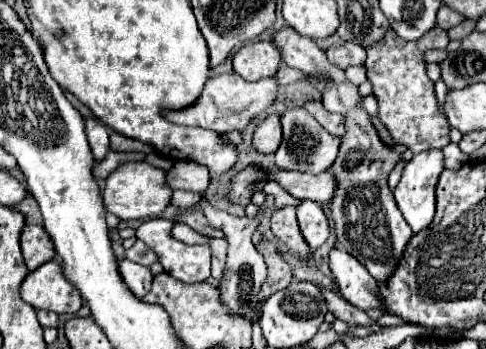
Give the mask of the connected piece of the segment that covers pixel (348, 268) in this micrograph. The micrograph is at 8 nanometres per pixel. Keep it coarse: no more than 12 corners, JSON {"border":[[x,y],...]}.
{"border":[[349,252],[329,268],[341,296],[361,310],[383,308],[375,280]]}

